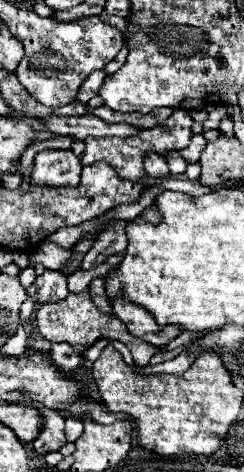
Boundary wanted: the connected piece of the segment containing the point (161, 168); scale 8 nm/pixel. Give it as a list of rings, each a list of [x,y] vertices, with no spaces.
[[[148,152],[144,156],[144,170],[148,176],[154,176],[154,178],[162,178],[162,176],[168,176],[170,170],[168,170],[168,162],[156,154],[156,152]]]

